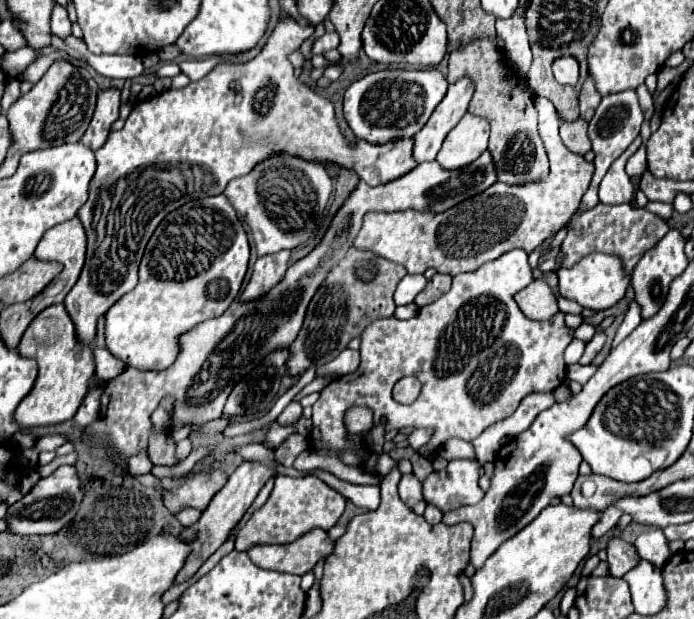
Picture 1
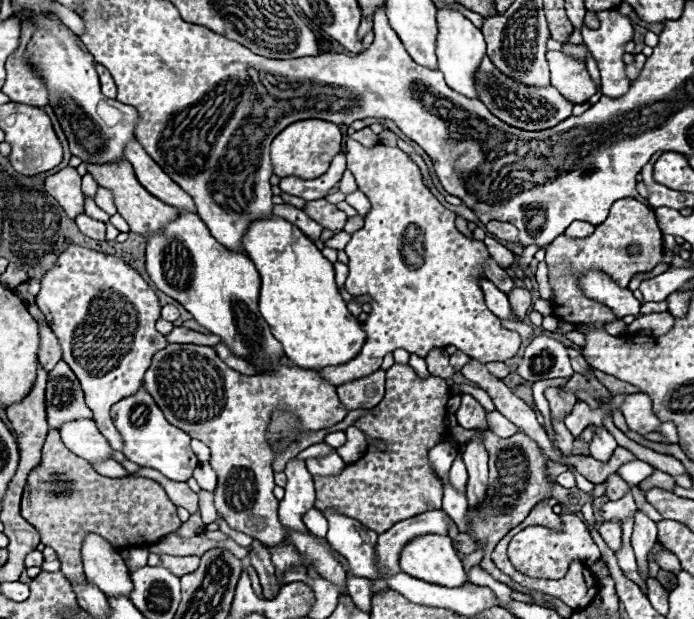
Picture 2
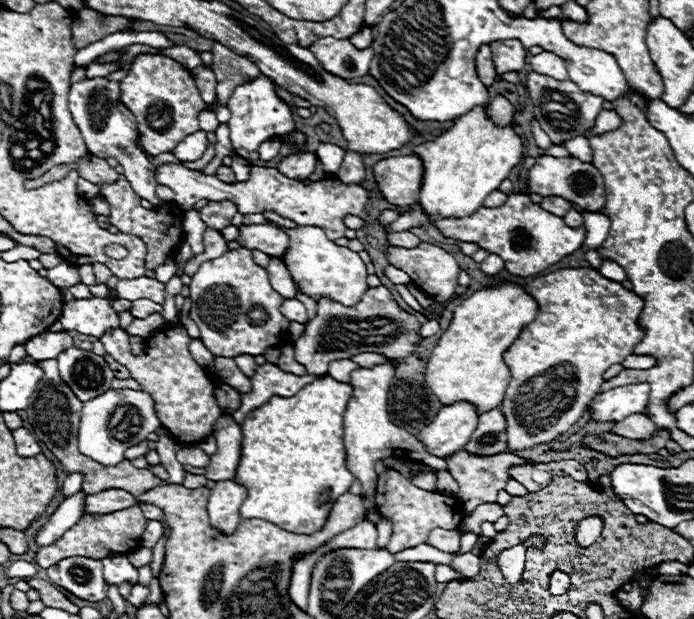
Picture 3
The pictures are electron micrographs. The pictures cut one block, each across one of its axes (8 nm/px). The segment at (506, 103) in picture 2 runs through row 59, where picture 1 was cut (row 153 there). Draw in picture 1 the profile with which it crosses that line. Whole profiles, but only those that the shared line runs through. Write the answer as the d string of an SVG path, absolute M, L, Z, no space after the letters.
M484 152L484 156L480 156L468 168L460 168L456 172L442 170L436 162L424 162L388 184L368 186L366 182L360 180L358 186L350 192L350 196L334 214L330 228L326 230L320 244L308 256L290 264L284 278L276 286L272 286L264 296L250 302L240 302L236 298L222 316L204 320L200 322L200 326L184 332L178 338L180 352L172 366L168 366L162 372L140 372L136 368L126 368L122 374L104 384L98 384L98 380L94 378L90 382L90 390L102 388L100 410L98 418L86 426L82 440L90 448L102 446L114 472L126 476L128 474L126 468L122 468L110 456L110 452L124 456L126 462L138 452L146 452L148 438L154 426L150 416L164 398L172 396L174 400L174 408L166 424L168 430L172 430L176 424L210 422L222 414L228 394L244 376L248 376L248 372L252 372L252 368L256 368L268 354L290 348L290 344L294 342L296 334L302 328L306 308L312 296L322 286L328 272L352 248L366 212L374 210L396 212L414 208L418 212L428 210L436 214L456 206L466 198L472 198L474 194L484 192L494 182L496 182L496 172L488 152Z

